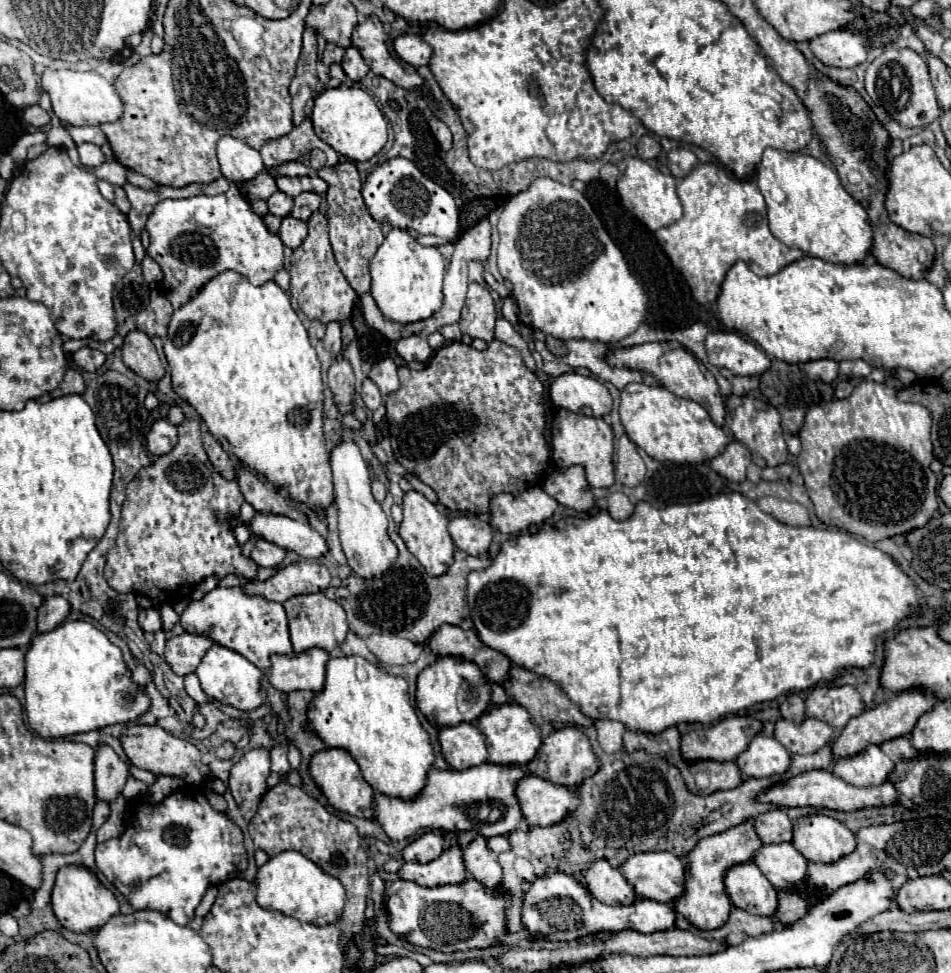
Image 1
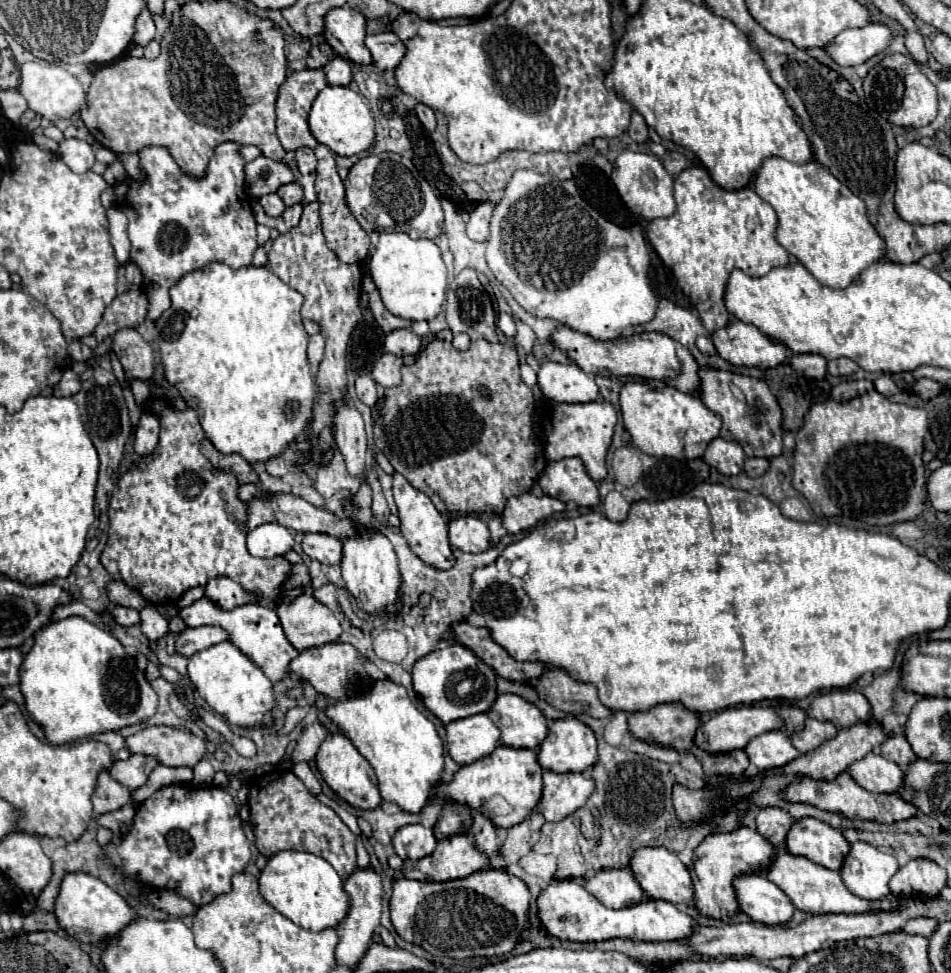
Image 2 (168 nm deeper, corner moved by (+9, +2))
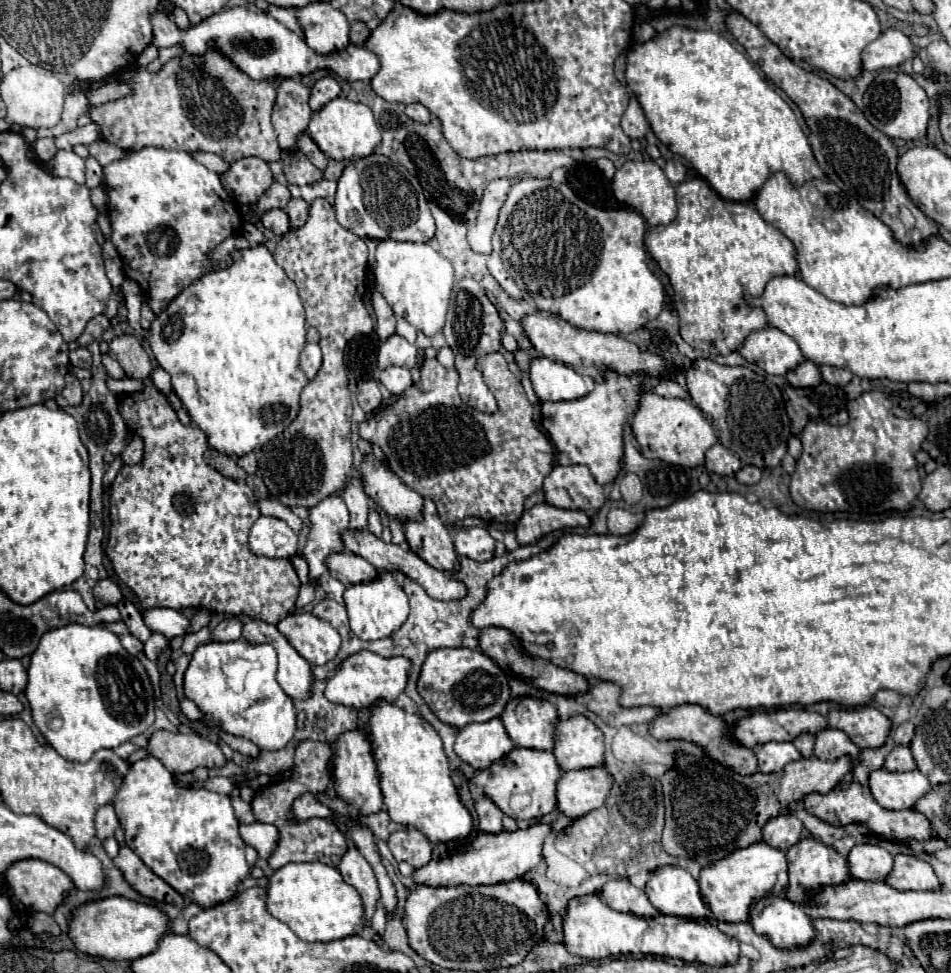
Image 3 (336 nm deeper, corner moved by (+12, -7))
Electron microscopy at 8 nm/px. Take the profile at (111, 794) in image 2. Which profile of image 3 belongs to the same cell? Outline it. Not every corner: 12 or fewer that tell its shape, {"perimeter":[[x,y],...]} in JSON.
{"perimeter":[[113,805],[99,807],[95,815],[97,837],[105,841],[119,827]]}

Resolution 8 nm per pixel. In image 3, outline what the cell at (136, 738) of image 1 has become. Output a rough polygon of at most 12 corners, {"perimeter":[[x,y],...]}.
{"perimeter":[[157,731],[147,749],[175,775],[227,763],[197,733]]}

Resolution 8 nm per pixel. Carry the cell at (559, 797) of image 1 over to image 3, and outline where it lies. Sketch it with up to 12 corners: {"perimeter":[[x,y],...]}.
{"perimeter":[[605,765],[565,771],[557,807],[583,817],[605,803]]}

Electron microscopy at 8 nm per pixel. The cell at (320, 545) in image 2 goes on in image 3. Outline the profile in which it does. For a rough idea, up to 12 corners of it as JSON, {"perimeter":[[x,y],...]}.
{"perimeter":[[331,553],[327,567],[343,585],[365,583],[379,571],[355,553]]}

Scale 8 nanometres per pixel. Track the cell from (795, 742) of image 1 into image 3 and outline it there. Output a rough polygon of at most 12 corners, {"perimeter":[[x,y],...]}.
{"perimeter":[[839,729],[815,735],[815,757],[859,761],[859,747]]}

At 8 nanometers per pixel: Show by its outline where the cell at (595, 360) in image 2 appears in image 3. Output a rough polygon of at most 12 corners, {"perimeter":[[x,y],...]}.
{"perimeter":[[555,313],[521,319],[533,347],[593,379],[663,375],[667,361]]}

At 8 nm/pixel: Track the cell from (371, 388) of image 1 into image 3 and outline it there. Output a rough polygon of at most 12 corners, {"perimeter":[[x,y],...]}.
{"perimeter":[[362,381],[357,387],[357,401],[365,413],[381,403],[379,383]]}

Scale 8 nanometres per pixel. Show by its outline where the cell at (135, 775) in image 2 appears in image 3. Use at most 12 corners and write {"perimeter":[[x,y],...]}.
{"perimeter":[[147,757],[113,799],[127,847],[201,907],[249,865],[227,795]]}

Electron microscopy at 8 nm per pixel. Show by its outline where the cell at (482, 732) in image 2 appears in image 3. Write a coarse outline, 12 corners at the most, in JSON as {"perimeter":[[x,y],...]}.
{"perimeter":[[503,721],[459,729],[455,753],[485,769],[513,749]]}

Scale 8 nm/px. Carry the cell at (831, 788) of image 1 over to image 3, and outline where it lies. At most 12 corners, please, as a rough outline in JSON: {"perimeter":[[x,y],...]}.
{"perimeter":[[867,785],[811,793],[805,809],[823,821],[863,825],[889,839],[927,841],[929,819],[881,807]]}

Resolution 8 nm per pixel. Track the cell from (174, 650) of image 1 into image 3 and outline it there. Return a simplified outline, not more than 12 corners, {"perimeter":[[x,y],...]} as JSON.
{"perimeter":[[229,615],[215,627],[211,639],[241,639],[243,619]]}

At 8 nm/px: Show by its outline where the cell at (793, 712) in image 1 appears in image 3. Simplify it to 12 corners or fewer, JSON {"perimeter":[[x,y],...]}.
{"perimeter":[[803,733],[793,741],[803,757],[813,755],[815,737]]}

